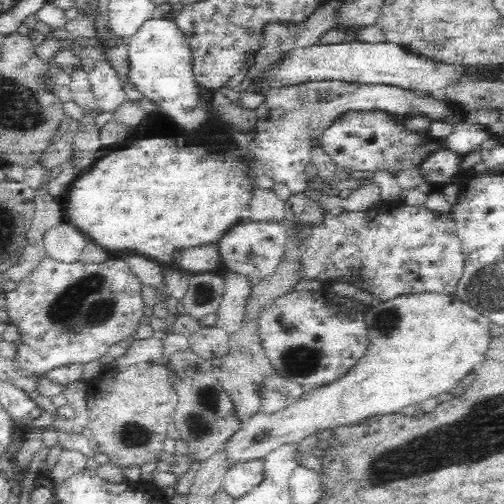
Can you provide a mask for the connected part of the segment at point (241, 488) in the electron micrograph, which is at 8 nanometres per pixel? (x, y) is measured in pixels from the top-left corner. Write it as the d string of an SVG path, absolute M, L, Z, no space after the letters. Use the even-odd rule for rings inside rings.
M261 459L235 464L224 473L223 489L234 500L238 500L244 494L248 494L262 477Z

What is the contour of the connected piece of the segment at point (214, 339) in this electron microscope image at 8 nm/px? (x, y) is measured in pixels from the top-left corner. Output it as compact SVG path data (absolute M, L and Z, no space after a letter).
M215 325L201 326L189 336L189 348L209 361L223 357L229 349L229 333Z

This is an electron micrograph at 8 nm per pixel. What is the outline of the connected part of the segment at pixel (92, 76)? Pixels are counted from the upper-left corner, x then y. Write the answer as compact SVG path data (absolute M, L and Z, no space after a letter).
M108 58L96 59L95 66L87 73L87 77L102 113L113 113L120 104L128 100L123 81L118 78L116 69L111 66Z

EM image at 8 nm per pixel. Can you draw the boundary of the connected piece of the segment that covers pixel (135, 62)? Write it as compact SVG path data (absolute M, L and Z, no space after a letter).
M172 15L144 22L138 32L126 41L126 47L127 80L142 96L153 101L153 106L157 108L156 114L172 118L178 126L182 126L188 132L198 132L206 124L211 124L208 120L209 112L198 106L200 86L193 75L187 38L176 28Z

